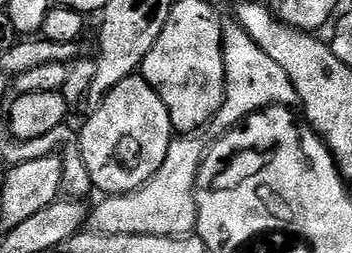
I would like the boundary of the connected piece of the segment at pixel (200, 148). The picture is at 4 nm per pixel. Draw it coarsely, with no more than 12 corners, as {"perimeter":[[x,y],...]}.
{"perimeter":[[237,23],[223,25],[225,95],[131,193],[87,214],[101,235],[190,237],[211,142],[297,87]]}

